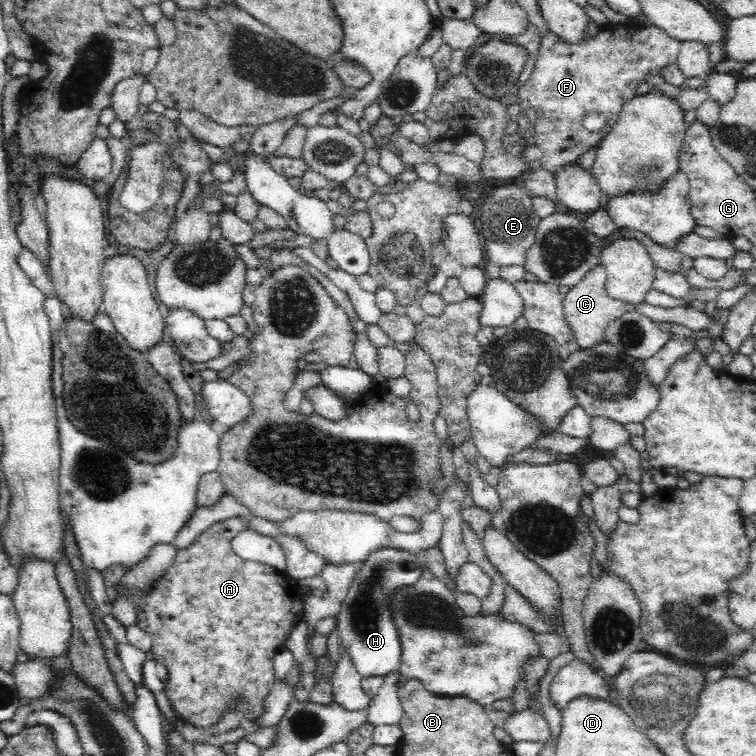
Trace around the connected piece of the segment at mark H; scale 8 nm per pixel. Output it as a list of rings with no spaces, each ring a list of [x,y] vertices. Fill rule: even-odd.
[[[380,548],[358,565],[350,590],[337,614],[337,628],[341,653],[348,654],[353,669],[363,680],[368,677],[386,678],[388,674],[399,671],[402,648],[388,602],[398,587],[413,585],[420,578],[423,571],[420,561],[419,556],[403,550]]]

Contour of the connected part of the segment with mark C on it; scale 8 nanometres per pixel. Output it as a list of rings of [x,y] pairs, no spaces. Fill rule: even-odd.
[[[598,264],[592,267],[580,282],[563,290],[564,317],[582,350],[591,349],[594,345],[605,345],[604,330],[610,322],[627,312],[625,302],[614,300],[605,292],[605,276],[605,266]]]

